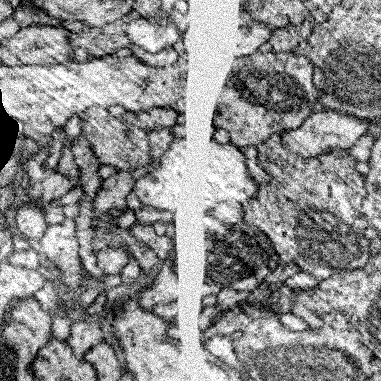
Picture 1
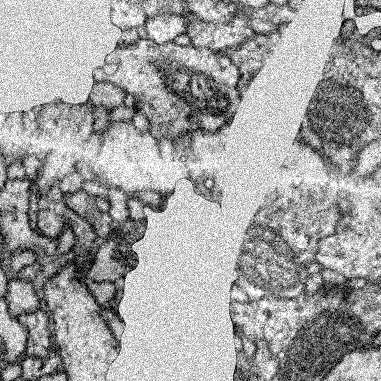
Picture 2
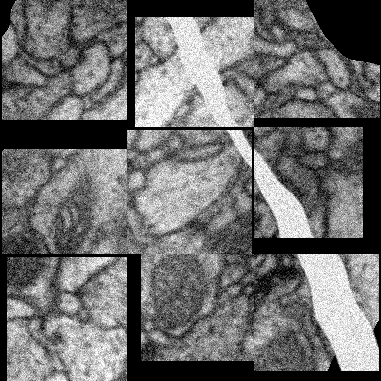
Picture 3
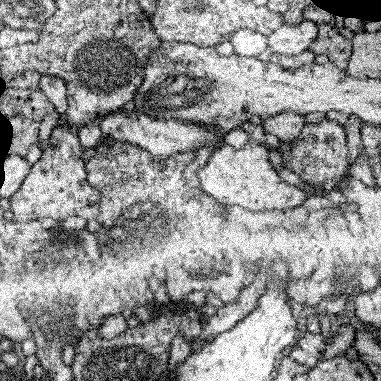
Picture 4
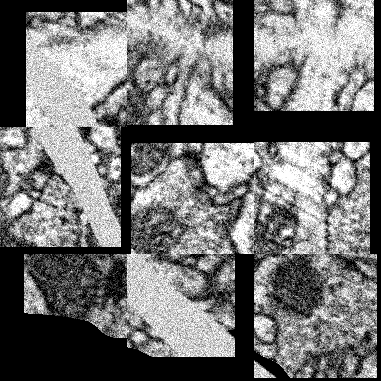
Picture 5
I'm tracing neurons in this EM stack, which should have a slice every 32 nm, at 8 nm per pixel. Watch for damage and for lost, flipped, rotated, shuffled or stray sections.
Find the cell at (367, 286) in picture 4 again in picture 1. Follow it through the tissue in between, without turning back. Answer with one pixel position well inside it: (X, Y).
(28, 259)

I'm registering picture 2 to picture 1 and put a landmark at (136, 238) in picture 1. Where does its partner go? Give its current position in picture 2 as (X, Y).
(75, 208)

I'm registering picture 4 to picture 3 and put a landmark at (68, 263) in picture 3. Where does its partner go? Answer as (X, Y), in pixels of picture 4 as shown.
(125, 115)

